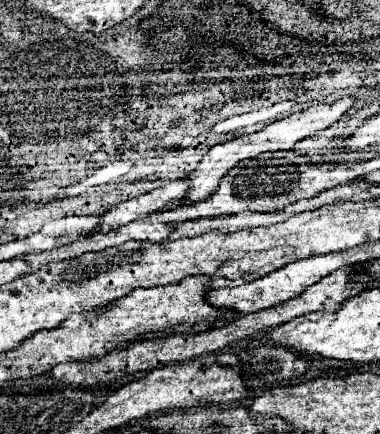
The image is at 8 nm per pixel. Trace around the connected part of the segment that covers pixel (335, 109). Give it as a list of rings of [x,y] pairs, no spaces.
[[[344,97],[344,99],[340,99],[340,101],[332,103],[332,105],[312,105],[312,107],[304,109],[304,111],[300,111],[300,113],[294,113],[294,115],[290,115],[290,117],[284,117],[284,119],[280,119],[280,121],[274,121],[274,123],[266,125],[262,131],[256,131],[256,133],[252,133],[252,135],[242,135],[242,137],[236,137],[236,139],[230,139],[230,141],[224,141],[224,143],[214,145],[214,147],[202,157],[202,161],[198,163],[198,167],[196,167],[192,173],[188,173],[190,187],[188,187],[188,191],[186,191],[184,201],[178,201],[178,199],[176,199],[176,201],[170,201],[164,209],[168,211],[168,209],[178,209],[178,207],[182,207],[184,203],[204,201],[206,197],[210,197],[210,193],[214,193],[214,189],[218,187],[220,179],[222,179],[232,167],[238,167],[240,161],[244,161],[244,159],[256,159],[256,157],[258,157],[260,153],[264,153],[264,151],[286,151],[286,149],[290,149],[296,141],[306,139],[306,137],[314,135],[316,131],[324,129],[326,125],[336,123],[336,121],[344,115],[344,111],[348,111],[348,109],[352,107],[352,103],[354,103],[352,97]]]

